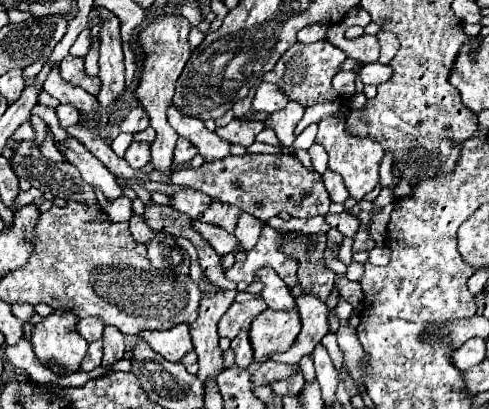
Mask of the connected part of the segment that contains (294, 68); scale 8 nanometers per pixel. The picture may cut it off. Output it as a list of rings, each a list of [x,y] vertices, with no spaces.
[[[316,41],[312,45],[304,45],[304,43],[294,43],[276,63],[276,67],[272,71],[268,71],[264,75],[264,81],[276,83],[280,89],[284,89],[288,93],[288,97],[292,101],[298,101],[304,107],[310,107],[314,103],[320,101],[332,101],[338,99],[338,93],[332,89],[332,77],[338,73],[340,65],[346,61],[346,55],[336,49],[332,43],[328,41]]]

